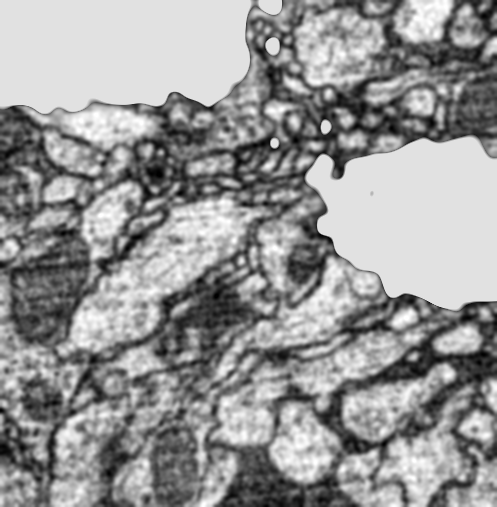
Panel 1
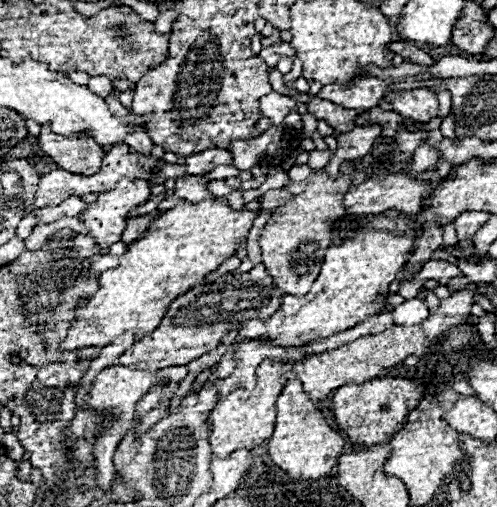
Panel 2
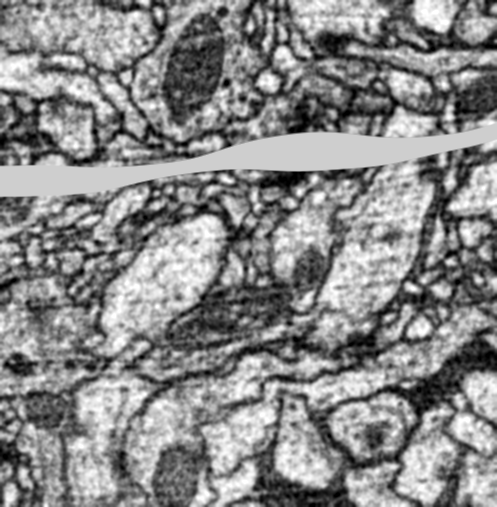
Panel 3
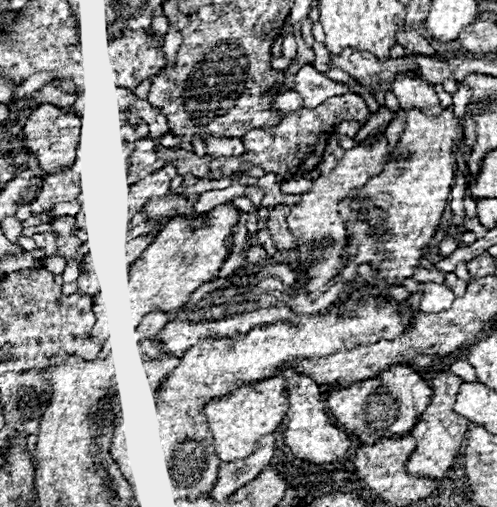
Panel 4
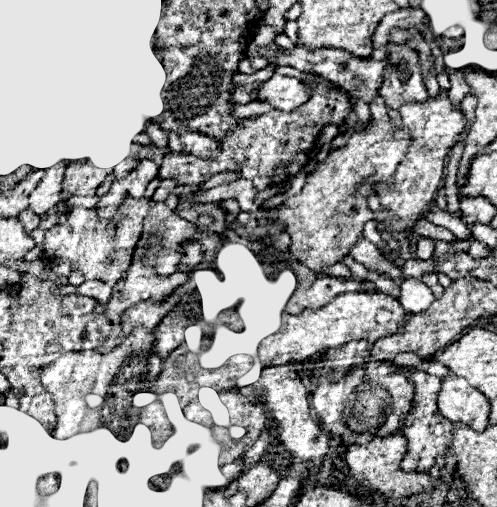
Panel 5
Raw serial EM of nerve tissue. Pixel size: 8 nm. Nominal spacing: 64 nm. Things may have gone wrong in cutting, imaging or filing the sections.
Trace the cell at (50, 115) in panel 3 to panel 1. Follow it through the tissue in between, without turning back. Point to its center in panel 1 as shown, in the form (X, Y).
(76, 157)

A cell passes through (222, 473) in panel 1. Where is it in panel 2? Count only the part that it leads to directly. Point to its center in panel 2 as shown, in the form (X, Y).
(227, 473)

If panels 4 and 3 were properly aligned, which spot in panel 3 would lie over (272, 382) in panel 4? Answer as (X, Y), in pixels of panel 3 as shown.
(261, 402)

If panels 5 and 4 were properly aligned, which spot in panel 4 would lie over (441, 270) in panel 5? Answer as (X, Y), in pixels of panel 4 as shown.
(461, 267)

